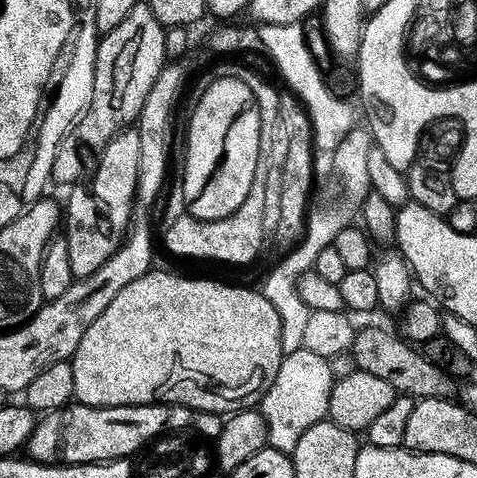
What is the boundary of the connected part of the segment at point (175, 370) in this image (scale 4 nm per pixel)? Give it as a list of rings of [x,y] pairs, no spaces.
[[[151,268],[144,274],[139,274],[132,284],[124,284],[116,296],[112,296],[112,304],[88,324],[88,332],[84,332],[84,340],[76,348],[73,358],[69,359],[74,381],[74,398],[84,406],[144,406],[155,404],[186,406],[189,409],[203,410],[221,416],[229,416],[236,410],[248,410],[255,405],[256,400],[276,380],[276,372],[280,372],[283,354],[281,352],[281,316],[273,306],[272,301],[265,298],[263,291],[249,290],[246,286],[233,286],[230,282],[217,282],[214,278],[189,278],[186,274],[173,274],[170,270]]]

